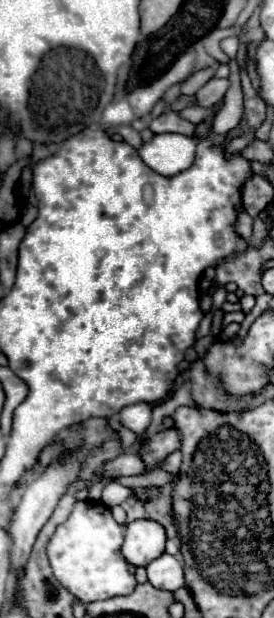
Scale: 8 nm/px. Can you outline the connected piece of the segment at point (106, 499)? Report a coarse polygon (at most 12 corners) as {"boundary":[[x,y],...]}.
{"boundary":[[117,481],[103,487],[101,501],[107,507],[131,497],[131,491]]}

